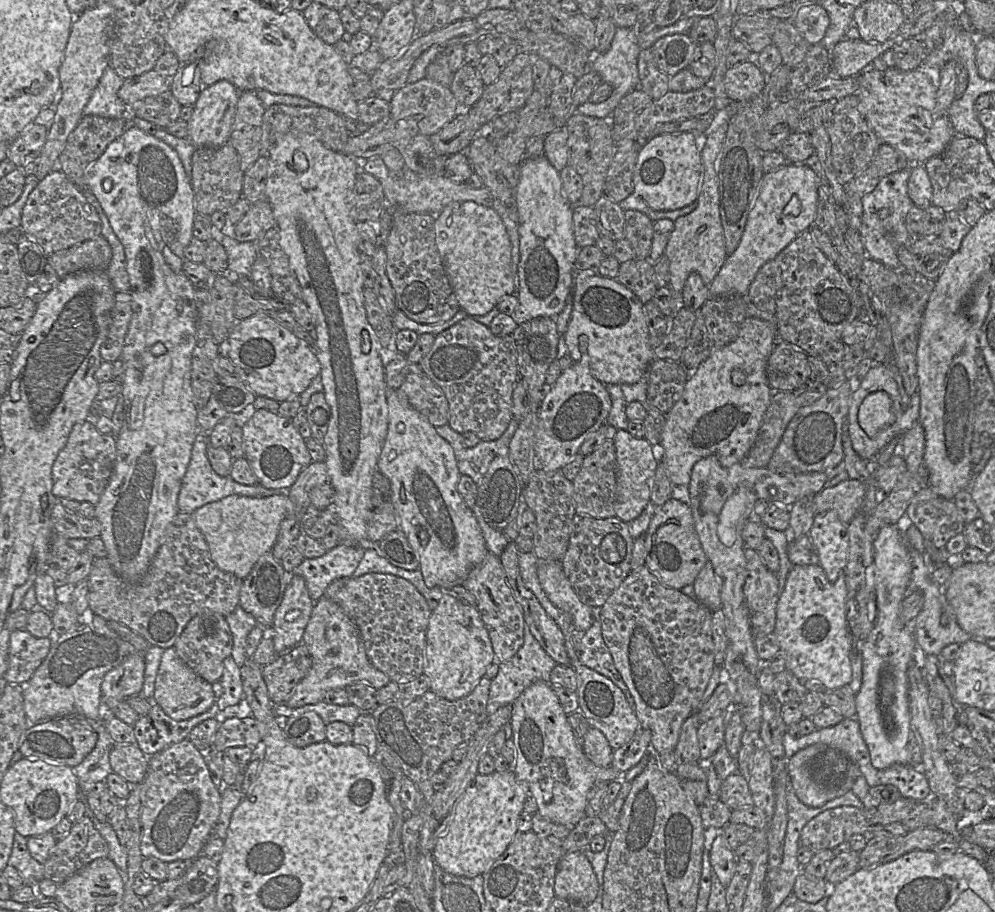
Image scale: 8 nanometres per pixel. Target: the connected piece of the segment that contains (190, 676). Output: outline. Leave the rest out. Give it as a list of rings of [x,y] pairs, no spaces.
[[[174,647],[165,649],[155,680],[154,700],[176,721],[187,720],[207,711],[216,701],[212,684],[202,679],[179,657]]]

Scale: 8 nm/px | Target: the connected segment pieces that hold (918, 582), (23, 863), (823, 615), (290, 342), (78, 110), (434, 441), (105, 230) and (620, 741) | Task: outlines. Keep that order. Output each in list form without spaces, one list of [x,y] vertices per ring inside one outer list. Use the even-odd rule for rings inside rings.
[[[909,547],[909,553],[912,563],[912,571],[909,584],[904,593],[904,598],[915,591],[921,592],[924,598],[923,607],[915,618],[914,624],[914,636],[918,645],[919,656],[938,656],[945,646],[953,643],[963,644],[972,637],[959,626],[956,615],[950,607],[943,590],[932,581],[931,575],[924,563],[924,555],[912,547]],[[943,614],[948,616],[947,625],[942,625],[940,623]]]
[[[17,832],[14,834],[8,865],[15,867],[24,884],[29,885],[33,890],[38,890],[39,881],[45,878],[43,864],[31,856],[27,847],[27,838]]]
[[[820,564],[792,565],[782,593],[776,606],[775,635],[780,652],[784,653],[786,670],[799,680],[815,679],[826,687],[835,689],[848,685],[852,679],[852,668],[849,659],[852,636],[846,620],[847,588],[844,571],[837,580],[830,582]]]
[[[265,313],[237,321],[219,349],[235,365],[237,377],[248,389],[278,402],[300,397],[321,373],[321,364],[309,345]]]
[[[110,2],[96,4],[76,15],[65,49],[64,59],[59,68],[60,93],[55,101],[55,115],[47,132],[47,140],[37,159],[36,178],[40,181],[54,170],[60,170],[59,157],[68,138],[83,117],[83,109],[98,85],[105,69],[110,65],[108,45],[112,28],[114,9]]]
[[[387,386],[389,426],[385,445],[378,460],[377,469],[391,483],[390,502],[398,515],[398,529],[403,531],[410,546],[418,554],[419,569],[427,587],[452,589],[462,586],[471,571],[488,553],[477,519],[458,491],[460,473],[454,450],[436,431],[428,418],[413,408],[405,396]],[[425,529],[428,541],[422,544],[418,533]]]
[[[89,190],[82,191],[88,202],[97,211],[101,223],[102,234],[112,248],[112,259],[106,271],[116,292],[130,292],[129,275],[126,268],[124,246],[114,233],[112,226],[95,195]]]
[[[560,623],[560,629],[564,635],[565,648],[570,659],[570,666],[575,669],[577,677],[576,692],[578,695],[579,710],[586,718],[590,727],[597,728],[601,731],[611,748],[616,750],[629,742],[639,729],[638,718],[619,687],[607,677],[579,662],[578,653],[574,650],[571,640],[571,633],[574,629],[573,624]]]

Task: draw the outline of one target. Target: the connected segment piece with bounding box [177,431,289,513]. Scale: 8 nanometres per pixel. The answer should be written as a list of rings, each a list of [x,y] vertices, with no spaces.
[[[203,432],[197,436],[193,448],[190,463],[188,465],[185,476],[182,480],[180,492],[178,495],[178,508],[181,512],[193,513],[198,508],[225,497],[232,495],[241,495],[248,497],[267,497],[272,495],[287,493],[289,489],[269,489],[260,484],[256,485],[243,485],[232,479],[231,476],[223,477],[218,475],[212,468],[207,456],[208,446],[208,432]]]

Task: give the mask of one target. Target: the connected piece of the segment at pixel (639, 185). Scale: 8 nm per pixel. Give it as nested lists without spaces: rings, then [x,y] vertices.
[[[694,132],[660,134],[640,149],[633,173],[634,192],[654,210],[678,210],[697,201],[702,156]]]

